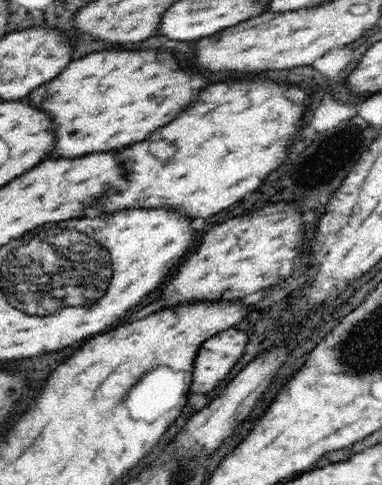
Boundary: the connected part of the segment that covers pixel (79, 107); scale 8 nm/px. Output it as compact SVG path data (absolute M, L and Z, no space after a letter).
M102 50L80 60L72 60L54 80L50 80L50 84L42 84L38 90L30 92L28 100L32 106L42 108L50 118L54 118L56 146L50 158L80 158L84 154L120 150L128 144L146 140L154 128L166 126L174 120L206 84L208 80L204 80L198 70L188 68L188 64L180 64L178 58L168 52Z

